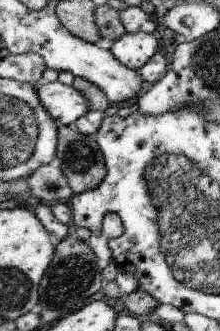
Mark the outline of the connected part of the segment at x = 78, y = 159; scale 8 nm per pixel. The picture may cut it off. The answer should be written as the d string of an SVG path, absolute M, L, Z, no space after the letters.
M61 125L57 157L61 161L61 172L67 177L69 187L74 195L96 190L107 177L104 153L101 152L100 145L96 143L95 134L82 135L73 126Z

